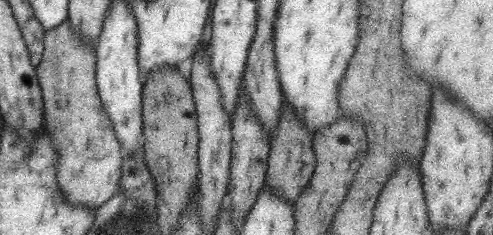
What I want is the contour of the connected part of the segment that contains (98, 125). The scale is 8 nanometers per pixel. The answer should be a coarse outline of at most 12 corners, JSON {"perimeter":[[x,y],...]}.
{"perimeter":[[69,20],[35,67],[57,184],[93,210],[123,151],[101,108],[94,46]]}

